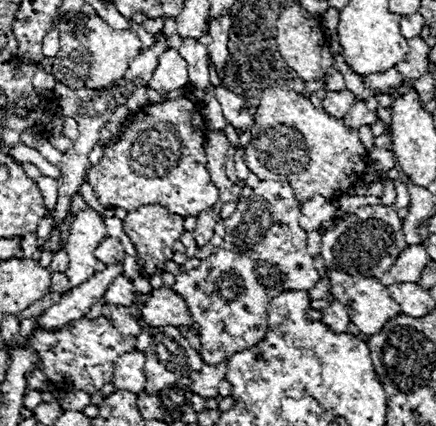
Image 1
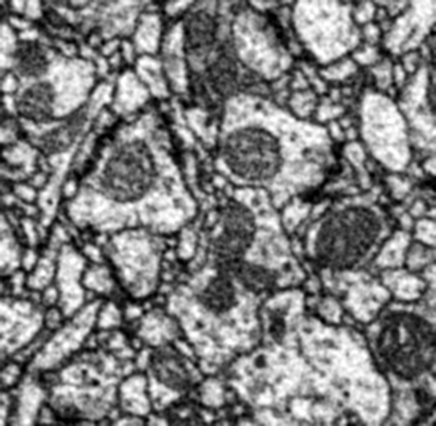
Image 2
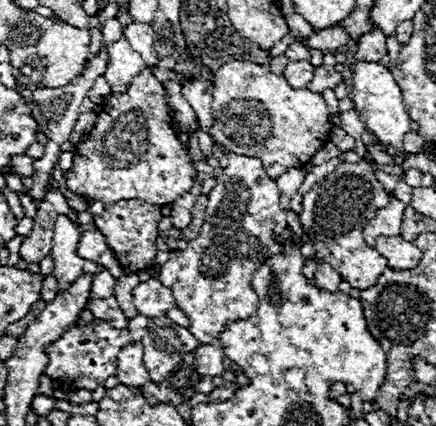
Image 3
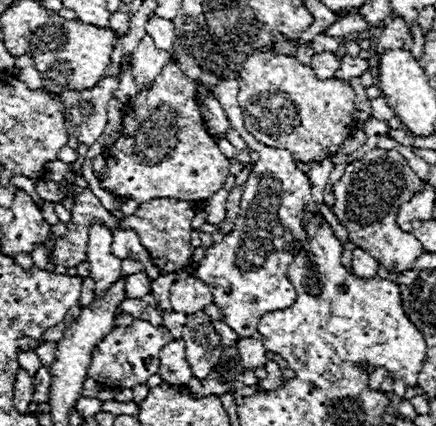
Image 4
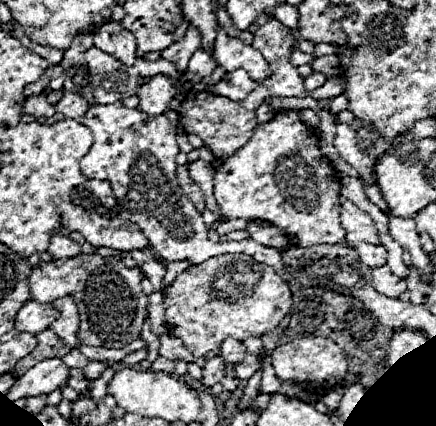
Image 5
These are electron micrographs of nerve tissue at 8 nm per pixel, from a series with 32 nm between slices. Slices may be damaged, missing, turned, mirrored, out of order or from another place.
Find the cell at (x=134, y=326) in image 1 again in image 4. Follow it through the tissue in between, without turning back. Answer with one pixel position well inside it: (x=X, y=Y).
(x=145, y=309)

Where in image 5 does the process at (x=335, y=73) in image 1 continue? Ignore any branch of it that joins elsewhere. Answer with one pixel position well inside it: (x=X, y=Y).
(x=250, y=364)

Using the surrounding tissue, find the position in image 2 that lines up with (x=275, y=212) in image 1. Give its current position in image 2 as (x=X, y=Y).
(x=256, y=217)

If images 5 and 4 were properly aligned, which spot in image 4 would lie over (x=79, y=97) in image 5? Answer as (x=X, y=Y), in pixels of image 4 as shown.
(x=241, y=351)

